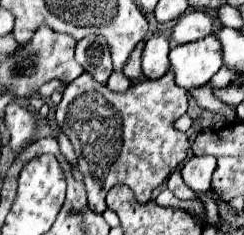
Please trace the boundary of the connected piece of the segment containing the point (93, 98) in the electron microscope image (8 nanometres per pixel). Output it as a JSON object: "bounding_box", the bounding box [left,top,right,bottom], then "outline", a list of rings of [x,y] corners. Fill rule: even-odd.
{"bounding_box":[55,71,191,213],"outline":[[[171,71],[161,79],[141,79],[125,93],[109,91],[89,73],[83,73],[65,87],[55,121],[75,147],[93,213],[105,211],[105,195],[115,185],[133,189],[139,203],[151,199],[151,191],[185,161],[191,147],[186,133],[174,128],[175,119],[185,111],[187,89],[175,85]]]}

